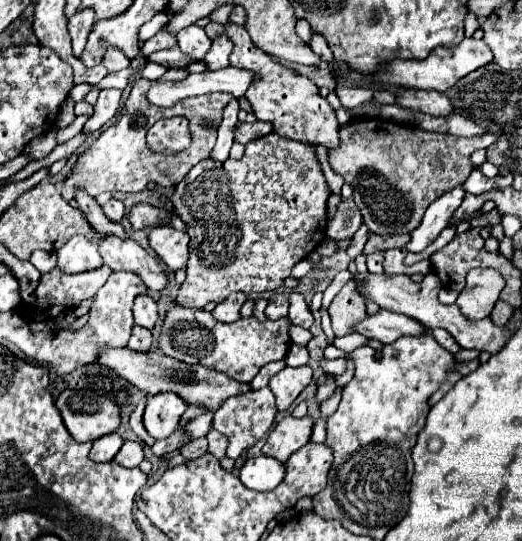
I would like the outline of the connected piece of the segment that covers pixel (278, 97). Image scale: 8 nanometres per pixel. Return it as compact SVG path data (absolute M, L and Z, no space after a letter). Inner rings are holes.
M209 22L205 32L211 40L217 38L219 34L227 34L227 38L231 38L235 42L235 50L231 52L231 58L229 58L231 66L251 70L257 74L255 82L251 82L251 86L247 88L247 94L245 94L245 98L253 106L257 120L271 122L275 134L297 140L297 142L323 144L327 150L339 146L339 126L337 126L335 112L331 110L327 100L317 94L319 90L311 78L307 78L291 68L285 68L283 64L279 64L277 60L273 60L265 52L255 48L243 26L229 24L229 22L227 24Z

